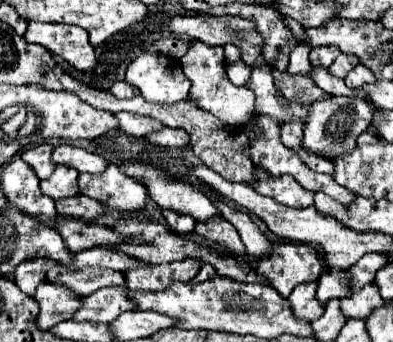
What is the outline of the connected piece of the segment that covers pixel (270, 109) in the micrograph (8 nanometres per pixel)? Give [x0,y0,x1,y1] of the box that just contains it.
[248,65,310,125]

